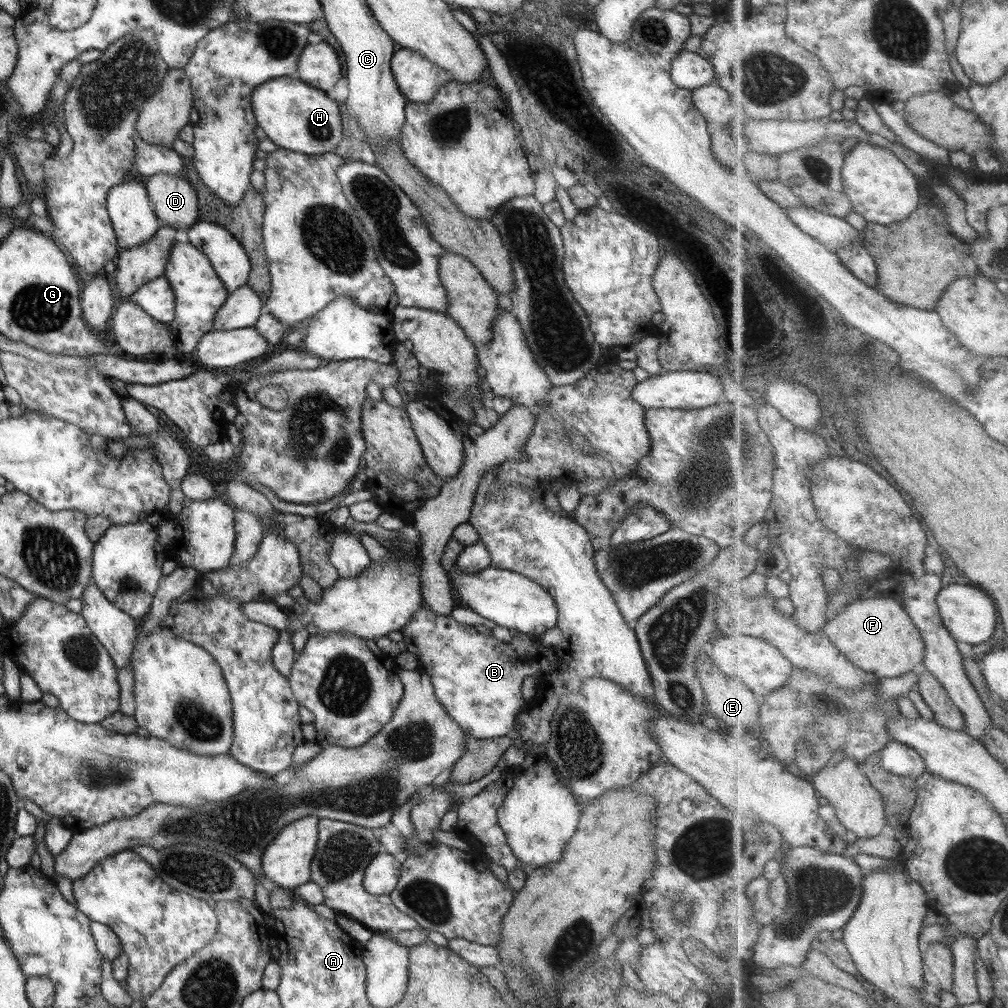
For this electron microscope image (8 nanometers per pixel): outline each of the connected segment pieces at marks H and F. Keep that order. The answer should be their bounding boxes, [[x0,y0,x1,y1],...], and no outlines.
[[250,75,342,154],[825,598,927,679]]

